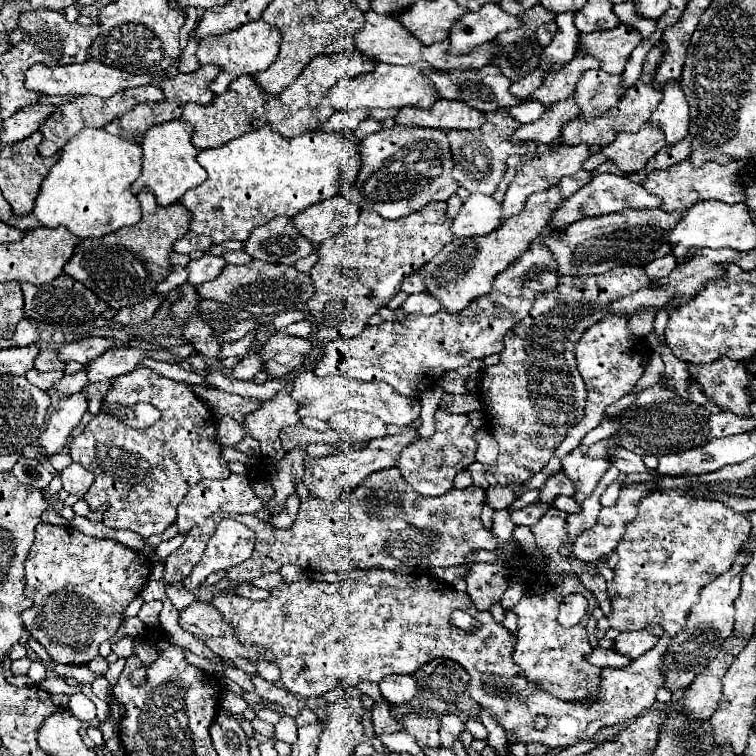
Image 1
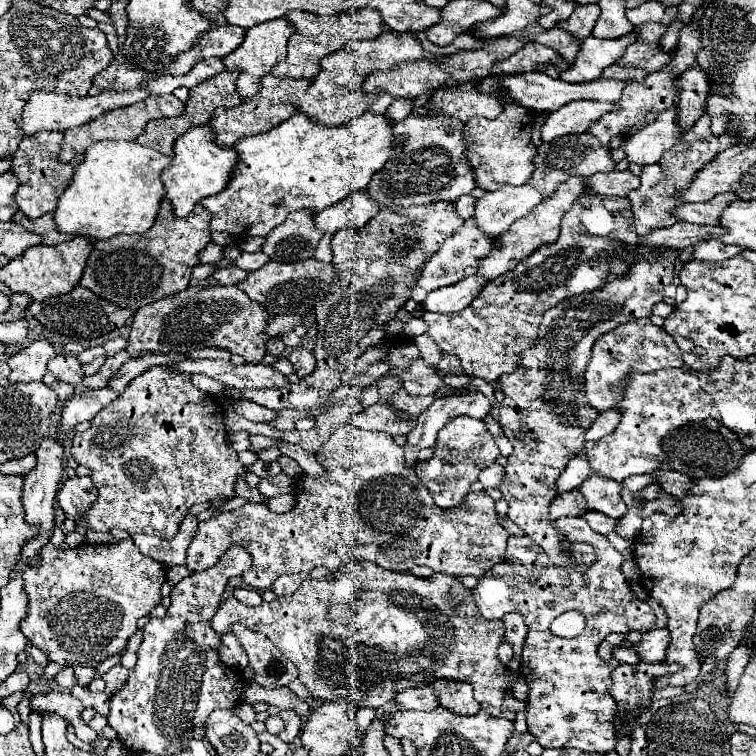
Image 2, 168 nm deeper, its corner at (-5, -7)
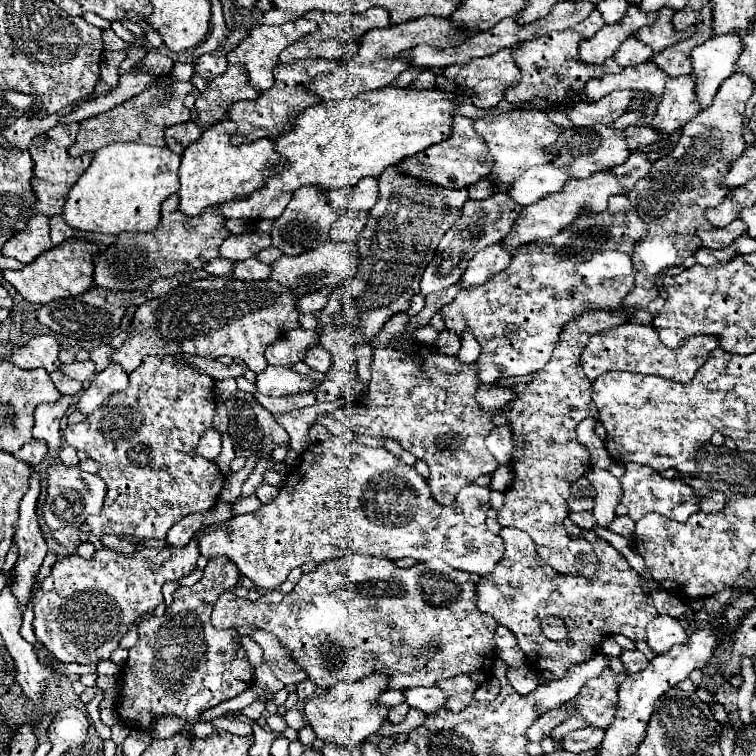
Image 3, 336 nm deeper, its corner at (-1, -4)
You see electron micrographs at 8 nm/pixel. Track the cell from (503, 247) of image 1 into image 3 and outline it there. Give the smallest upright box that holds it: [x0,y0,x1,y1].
[504,172,624,254]

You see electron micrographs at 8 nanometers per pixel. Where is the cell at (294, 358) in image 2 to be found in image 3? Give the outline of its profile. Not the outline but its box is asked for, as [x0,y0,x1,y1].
[304,346,332,374]

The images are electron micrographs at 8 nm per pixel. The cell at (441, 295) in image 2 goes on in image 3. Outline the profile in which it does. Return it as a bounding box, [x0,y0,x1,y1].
[460,242,512,288]

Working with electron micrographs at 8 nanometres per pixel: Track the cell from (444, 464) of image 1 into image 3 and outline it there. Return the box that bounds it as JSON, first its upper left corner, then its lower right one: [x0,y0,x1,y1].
[328,312,498,506]

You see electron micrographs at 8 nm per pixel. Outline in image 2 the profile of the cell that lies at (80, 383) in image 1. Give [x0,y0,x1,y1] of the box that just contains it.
[82,287,272,389]

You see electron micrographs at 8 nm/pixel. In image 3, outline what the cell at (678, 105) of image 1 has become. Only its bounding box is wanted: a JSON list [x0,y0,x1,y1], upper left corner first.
[692,32,744,106]

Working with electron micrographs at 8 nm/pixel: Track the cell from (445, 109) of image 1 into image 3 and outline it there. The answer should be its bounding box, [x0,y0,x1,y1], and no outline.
[444,48,520,108]

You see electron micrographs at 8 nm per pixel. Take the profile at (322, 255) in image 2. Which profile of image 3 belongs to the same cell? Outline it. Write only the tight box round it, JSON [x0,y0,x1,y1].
[330,214,366,240]

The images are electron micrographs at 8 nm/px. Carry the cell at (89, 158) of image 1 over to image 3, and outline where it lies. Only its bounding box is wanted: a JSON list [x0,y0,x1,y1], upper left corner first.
[62,142,180,234]

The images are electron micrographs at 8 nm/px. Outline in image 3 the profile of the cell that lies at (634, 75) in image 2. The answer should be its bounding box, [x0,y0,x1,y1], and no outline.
[614,36,652,66]

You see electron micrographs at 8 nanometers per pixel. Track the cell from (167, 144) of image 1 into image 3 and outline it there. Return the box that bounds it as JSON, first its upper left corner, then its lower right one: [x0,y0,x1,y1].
[180,120,286,216]

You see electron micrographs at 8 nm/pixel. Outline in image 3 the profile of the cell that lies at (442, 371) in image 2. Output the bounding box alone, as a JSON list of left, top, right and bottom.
[436,330,460,356]

